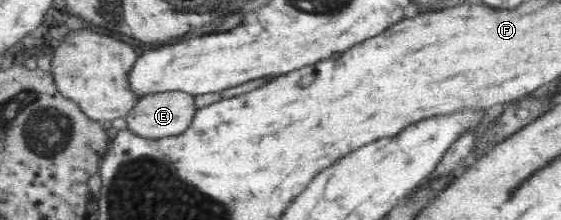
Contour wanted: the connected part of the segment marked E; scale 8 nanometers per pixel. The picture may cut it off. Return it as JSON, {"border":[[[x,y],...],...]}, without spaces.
{"border":[[[169,91],[141,97],[135,110],[129,115],[128,128],[148,139],[164,139],[179,136],[188,131],[198,115],[197,97],[183,91]]]}

